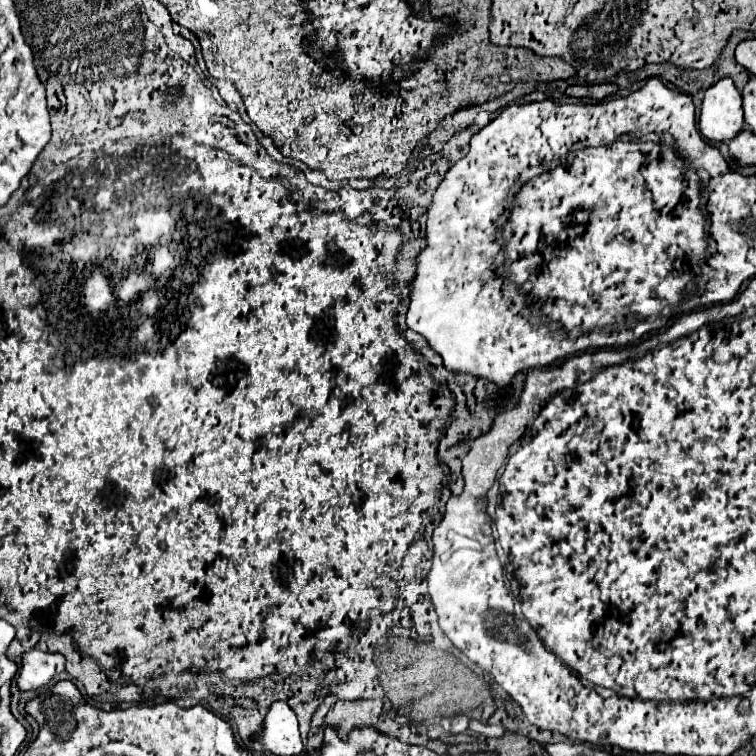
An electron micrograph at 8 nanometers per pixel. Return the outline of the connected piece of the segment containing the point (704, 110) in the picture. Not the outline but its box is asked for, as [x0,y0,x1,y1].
[699,78,743,142]

